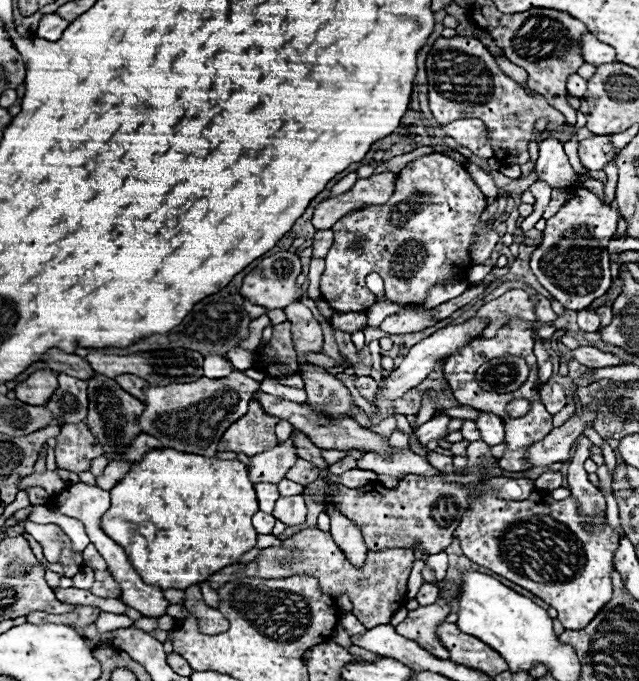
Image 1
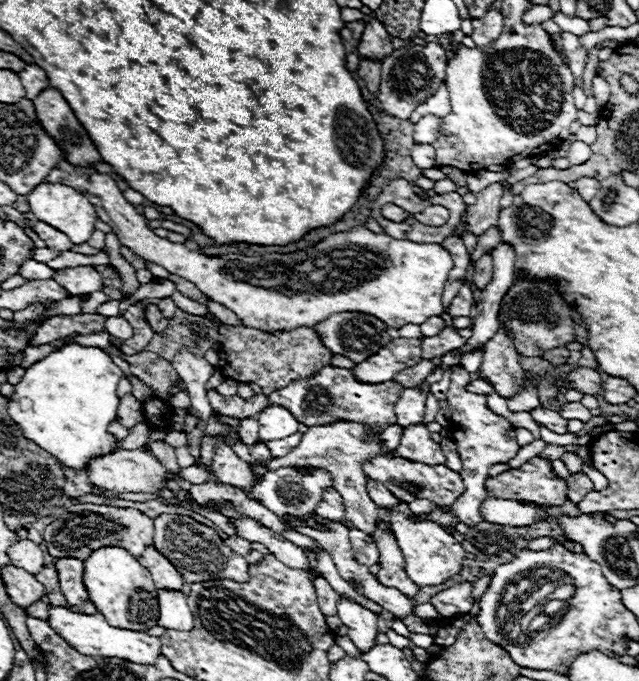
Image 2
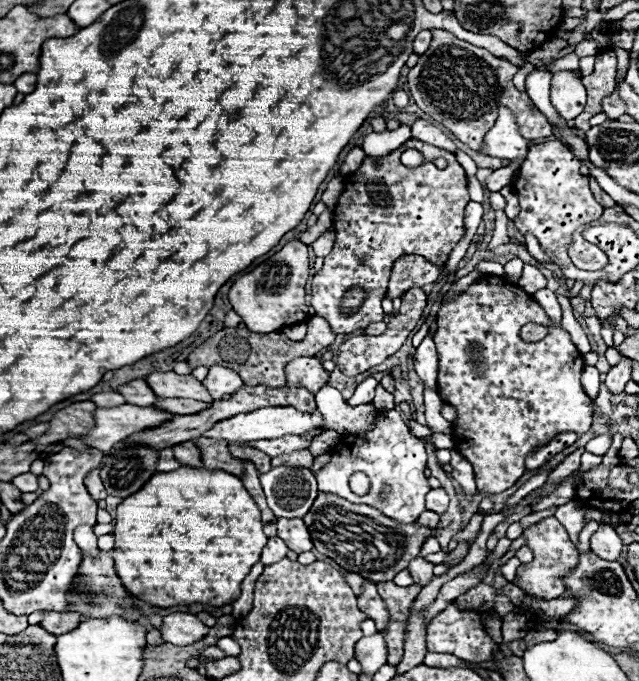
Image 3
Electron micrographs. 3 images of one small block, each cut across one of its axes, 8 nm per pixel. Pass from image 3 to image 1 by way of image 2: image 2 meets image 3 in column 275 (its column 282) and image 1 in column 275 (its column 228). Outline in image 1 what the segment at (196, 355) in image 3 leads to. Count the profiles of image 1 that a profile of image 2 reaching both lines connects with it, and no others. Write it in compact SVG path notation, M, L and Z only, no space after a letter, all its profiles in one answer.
M282 322L274 326L274 334L270 342L262 350L256 350L254 368L260 372L266 372L268 378L282 378L298 372L298 360L296 360L296 350L292 346L290 322Z

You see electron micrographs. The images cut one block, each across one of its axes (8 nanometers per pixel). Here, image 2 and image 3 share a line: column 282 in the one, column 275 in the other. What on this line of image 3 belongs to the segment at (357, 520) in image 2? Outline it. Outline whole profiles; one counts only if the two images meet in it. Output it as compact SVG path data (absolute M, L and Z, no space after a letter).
M298 450L292 454L282 454L282 456L272 458L272 466L304 466L304 468L310 468L312 460L314 460L314 456L308 450Z

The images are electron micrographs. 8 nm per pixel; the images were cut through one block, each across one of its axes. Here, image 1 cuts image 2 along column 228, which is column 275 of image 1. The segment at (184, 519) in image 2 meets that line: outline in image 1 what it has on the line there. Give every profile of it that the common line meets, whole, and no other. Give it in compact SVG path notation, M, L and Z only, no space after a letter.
M310 528L310 530L302 530L290 540L284 540L284 544L278 548L264 548L260 556L250 564L234 564L212 574L208 578L208 586L218 590L218 586L224 586L226 582L238 578L276 580L276 578L288 578L292 574L312 574L318 578L320 590L324 590L328 596L336 596L338 592L348 594L354 604L354 616L370 630L372 626L388 624L392 614L404 606L406 582L412 570L412 562L414 562L412 550L396 548L396 550L368 552L364 566L352 568L350 562L344 558L344 552L340 552L338 546L332 542L330 534L324 534L318 528Z

